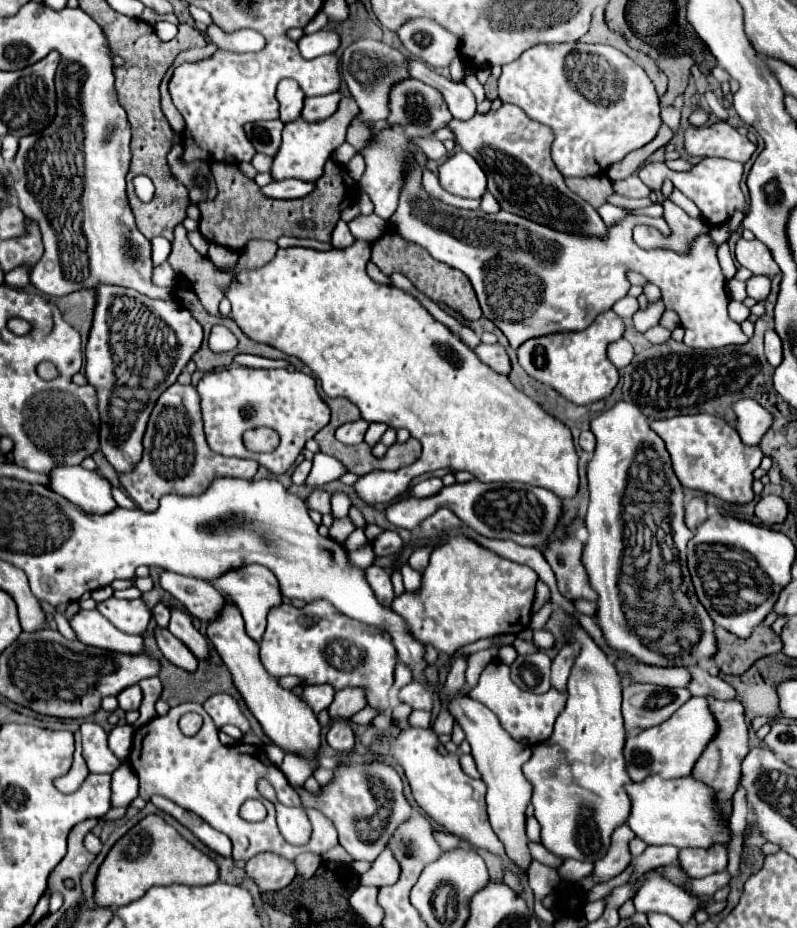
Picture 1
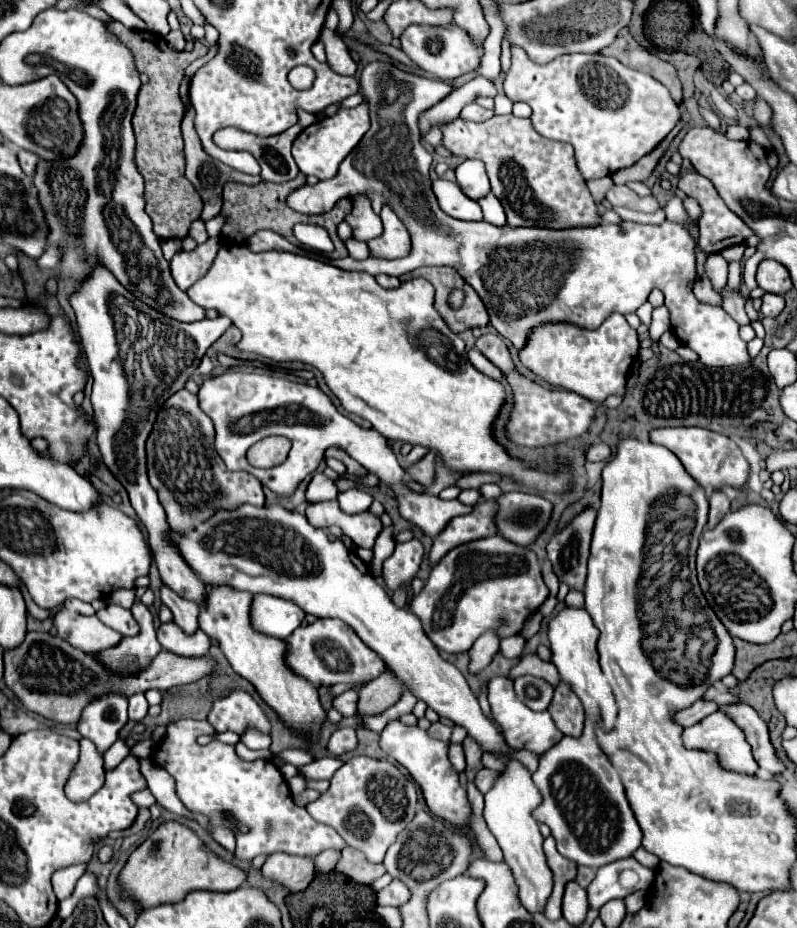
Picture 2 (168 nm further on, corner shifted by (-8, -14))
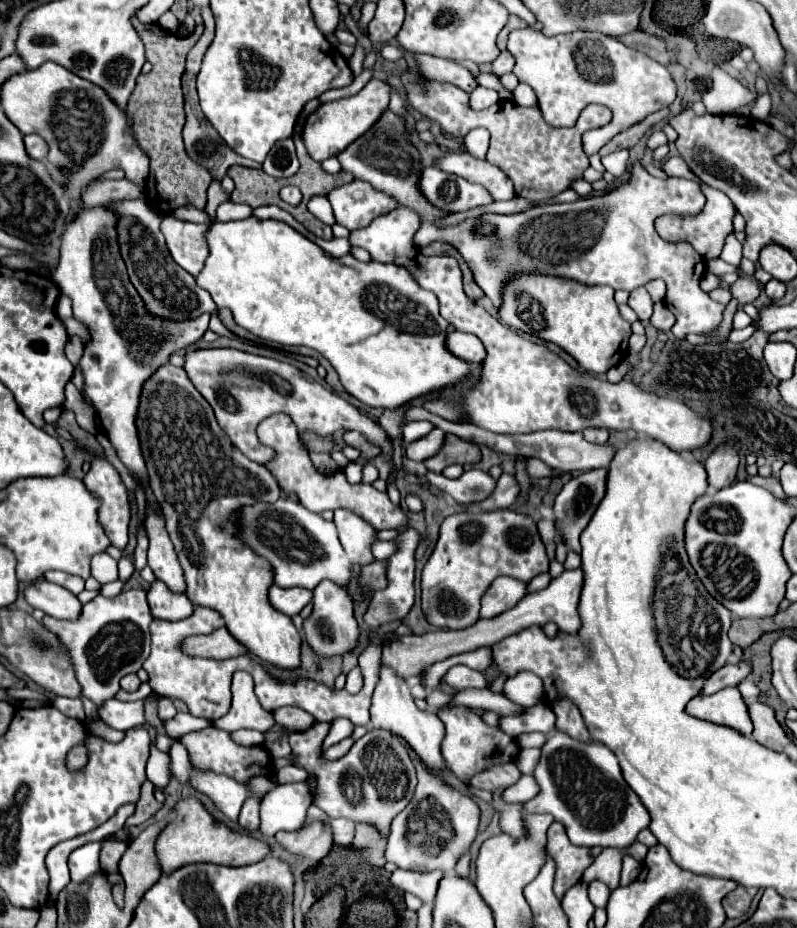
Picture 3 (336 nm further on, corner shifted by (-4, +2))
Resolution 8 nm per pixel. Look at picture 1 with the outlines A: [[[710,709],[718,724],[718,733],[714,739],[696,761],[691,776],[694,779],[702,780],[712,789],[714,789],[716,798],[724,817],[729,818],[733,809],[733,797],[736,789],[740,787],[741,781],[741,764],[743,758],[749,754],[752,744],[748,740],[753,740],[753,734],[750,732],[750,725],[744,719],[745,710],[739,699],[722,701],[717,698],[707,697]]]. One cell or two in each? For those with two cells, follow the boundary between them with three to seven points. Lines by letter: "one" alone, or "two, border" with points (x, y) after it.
A: one

